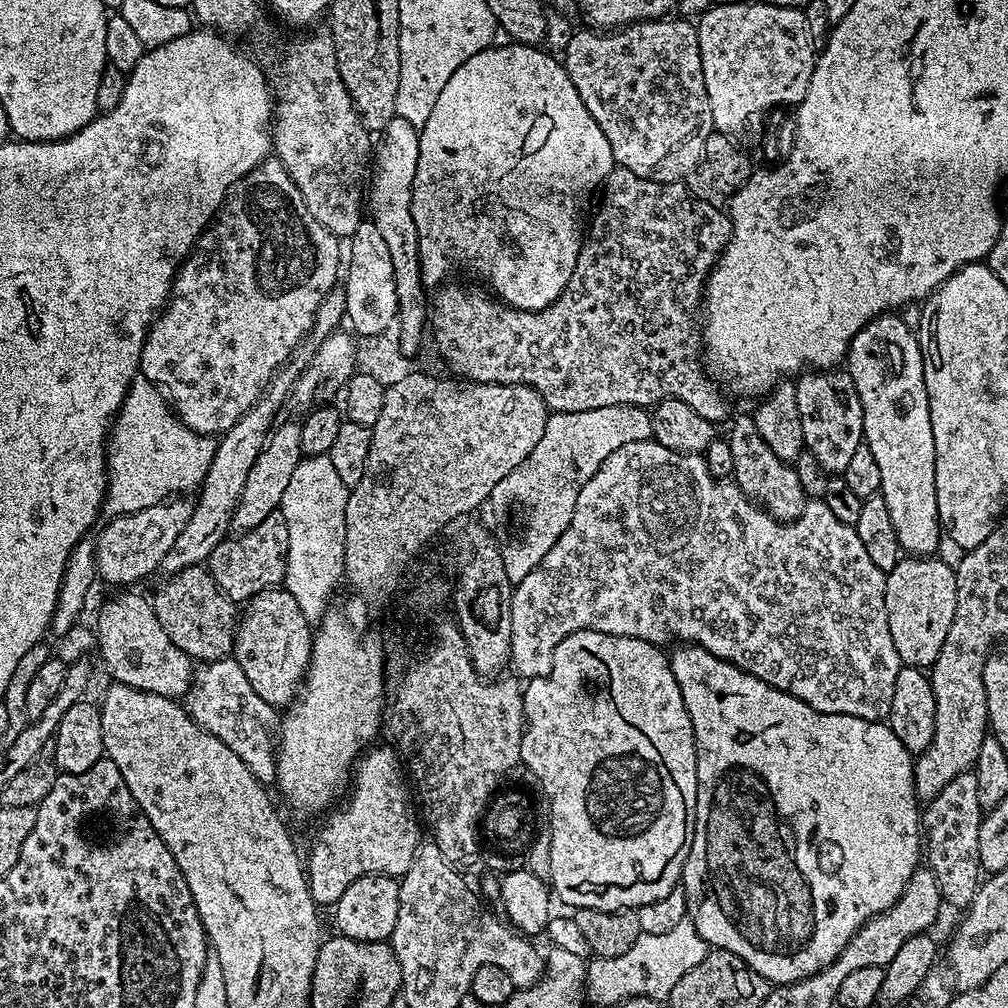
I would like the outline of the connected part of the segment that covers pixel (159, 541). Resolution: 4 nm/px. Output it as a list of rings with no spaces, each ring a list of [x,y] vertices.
[[[172,498],[151,504],[146,510],[138,510],[134,514],[111,517],[100,537],[94,540],[99,579],[108,584],[120,584],[116,586],[132,586],[135,580],[142,580],[155,568],[159,569],[170,546],[174,546],[174,538],[182,534],[182,526],[186,526],[192,513],[192,504],[184,500],[187,499]]]

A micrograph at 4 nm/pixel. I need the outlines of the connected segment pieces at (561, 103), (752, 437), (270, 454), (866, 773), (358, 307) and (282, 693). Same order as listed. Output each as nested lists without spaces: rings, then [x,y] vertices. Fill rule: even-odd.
[[[515,42],[503,43],[497,43],[474,54],[474,58],[462,62],[462,66],[454,70],[450,82],[446,82],[446,86],[442,86],[438,94],[438,102],[434,102],[430,118],[426,118],[424,127],[419,129],[420,149],[414,175],[412,210],[420,243],[421,278],[428,286],[443,285],[449,279],[448,263],[452,260],[454,267],[481,276],[485,280],[483,283],[511,308],[540,312],[553,304],[564,293],[564,287],[572,281],[576,263],[582,255],[582,241],[586,235],[585,225],[583,223],[580,225],[580,207],[592,195],[593,197],[597,195],[605,178],[612,173],[614,161],[610,142],[606,142],[606,134],[602,134],[598,122],[594,122],[582,98],[578,98],[578,90],[574,90],[574,82],[570,82],[570,74],[565,70],[563,63],[543,47]]]
[[[751,415],[738,417],[732,433],[727,433],[726,438],[730,442],[730,451],[734,457],[734,482],[748,495],[749,500],[759,504],[775,520],[799,518],[806,503],[802,482],[798,482],[795,467],[789,461],[778,458],[778,454],[774,454],[774,450],[766,446],[762,434],[758,434],[758,426],[752,424]]]
[[[297,421],[277,423],[269,432],[258,458],[254,458],[254,466],[250,466],[250,474],[246,474],[246,484],[242,486],[236,508],[232,511],[230,528],[233,533],[251,532],[254,526],[258,526],[269,514],[279,509],[286,486],[302,459],[301,442],[302,430]]]
[[[684,642],[679,646],[673,647],[671,651],[672,650],[673,652],[670,652],[670,659],[672,661],[672,669],[674,670],[674,678],[682,690],[682,698],[686,702],[686,710],[690,714],[690,722],[692,723],[694,738],[696,739],[696,777],[698,778],[698,794],[696,795],[696,806],[694,809],[692,839],[688,846],[688,857],[684,863],[684,874],[682,877],[684,897],[688,903],[687,919],[691,920],[692,925],[698,930],[698,934],[702,934],[704,941],[713,949],[721,948],[730,954],[738,954],[738,958],[745,960],[758,974],[762,974],[762,978],[766,978],[773,985],[793,984],[795,980],[812,976],[818,970],[825,968],[830,962],[834,962],[834,958],[844,949],[846,942],[850,942],[850,938],[854,938],[854,934],[866,921],[874,919],[878,914],[882,914],[887,908],[896,904],[896,899],[902,894],[902,890],[908,885],[910,878],[916,873],[917,868],[921,867],[922,812],[919,807],[916,809],[918,797],[916,787],[912,784],[913,753],[908,752],[906,746],[902,746],[902,742],[898,742],[898,738],[892,733],[887,723],[879,720],[863,720],[857,716],[847,716],[846,714],[826,714],[825,712],[814,710],[814,706],[802,702],[798,698],[794,698],[790,694],[786,694],[782,690],[778,690],[758,678],[754,678],[754,674],[744,672],[738,666],[734,666],[714,654],[710,654],[705,648],[696,647],[695,644]]]
[[[368,218],[361,219],[349,244],[352,245],[346,248],[346,275],[342,280],[346,294],[346,320],[352,323],[351,331],[357,337],[378,334],[388,324],[397,321],[398,296],[395,294],[394,267],[389,247],[381,231]]]
[[[264,586],[247,597],[248,605],[242,608],[238,616],[236,635],[232,637],[232,656],[242,666],[242,674],[254,686],[254,694],[262,698],[270,706],[286,706],[295,698],[303,683],[304,671],[308,669],[310,654],[312,653],[312,638],[314,628],[304,616],[298,602],[294,600],[283,586]]]

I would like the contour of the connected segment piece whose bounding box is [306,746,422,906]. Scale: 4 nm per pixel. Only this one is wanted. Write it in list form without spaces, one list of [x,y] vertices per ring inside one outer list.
[[[369,747],[359,757],[348,801],[340,812],[327,813],[328,821],[317,830],[308,856],[306,852],[308,890],[317,905],[334,906],[346,886],[363,876],[404,876],[414,862],[414,850],[422,843],[401,757],[395,747],[376,747]]]

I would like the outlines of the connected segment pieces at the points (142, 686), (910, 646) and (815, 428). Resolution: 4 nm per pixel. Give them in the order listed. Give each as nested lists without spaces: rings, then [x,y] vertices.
[[[136,590],[117,591],[120,593],[110,597],[96,616],[95,643],[111,679],[150,694],[183,697],[192,684],[194,661],[170,642],[170,634],[162,630],[162,622],[154,614],[151,599],[132,591]]]
[[[902,558],[884,578],[890,638],[894,638],[894,650],[898,650],[901,665],[910,668],[931,669],[938,658],[938,650],[942,650],[942,642],[946,642],[950,622],[954,622],[956,573],[951,563],[936,559]]]
[[[804,370],[795,377],[798,418],[802,418],[804,447],[829,474],[842,474],[854,450],[864,444],[862,398],[847,370]]]

